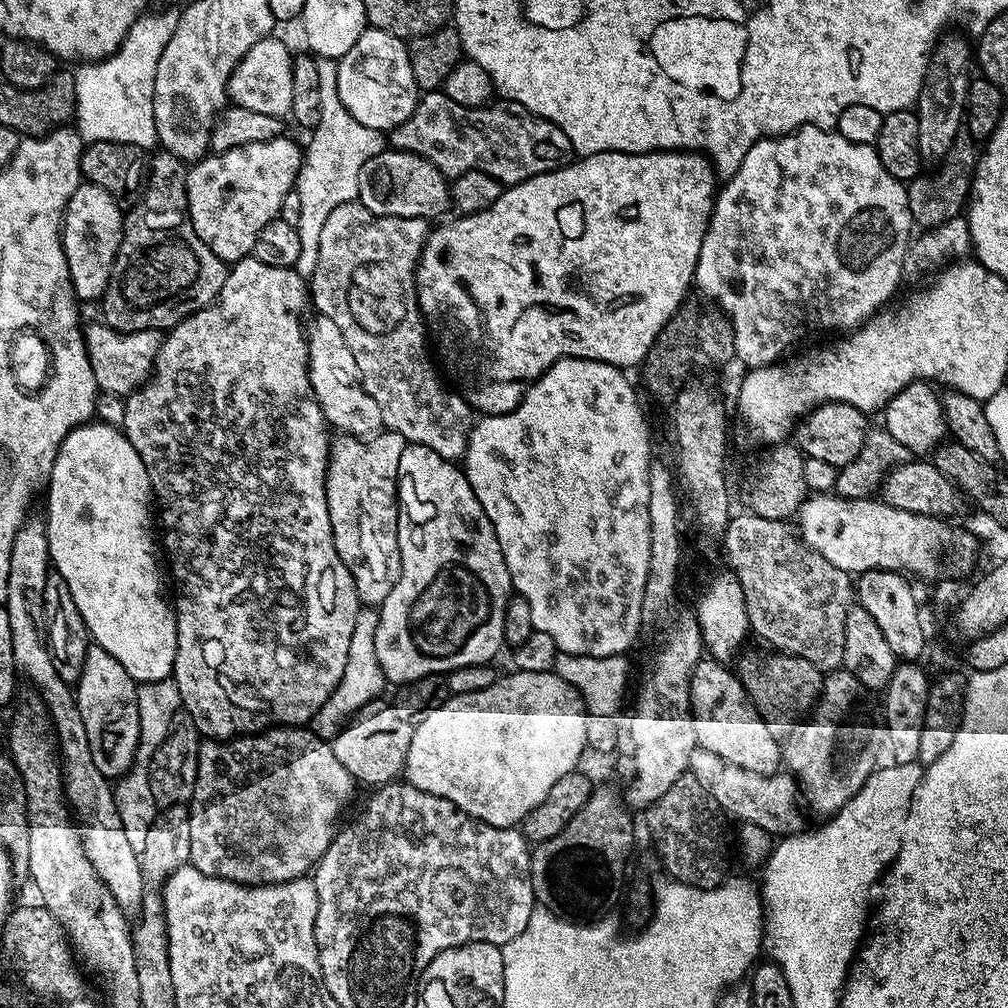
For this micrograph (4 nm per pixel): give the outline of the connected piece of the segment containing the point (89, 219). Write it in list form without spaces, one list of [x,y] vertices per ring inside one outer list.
[[[81,182],[78,190],[74,190],[74,194],[64,211],[62,239],[64,241],[66,262],[68,263],[68,278],[72,282],[73,292],[76,293],[81,301],[99,301],[103,297],[105,290],[108,289],[108,279],[112,273],[112,267],[122,242],[124,218],[125,213],[122,211],[121,205],[113,196],[106,194],[106,190],[102,190],[102,186],[94,186],[87,182]]]

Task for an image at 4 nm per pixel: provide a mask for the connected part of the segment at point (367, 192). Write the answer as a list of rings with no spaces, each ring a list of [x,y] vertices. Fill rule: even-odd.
[[[385,150],[370,158],[358,179],[358,202],[376,216],[422,218],[431,221],[453,207],[449,177],[413,152]]]

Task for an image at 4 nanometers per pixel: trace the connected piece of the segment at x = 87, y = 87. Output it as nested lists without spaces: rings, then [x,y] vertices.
[[[172,8],[151,12],[137,18],[120,44],[120,49],[112,56],[107,56],[104,60],[81,63],[80,69],[75,69],[74,127],[80,133],[81,140],[126,142],[149,150],[157,147],[154,74],[158,70],[158,58],[162,58],[162,50],[166,50],[166,42],[170,42],[178,26],[180,12]]]

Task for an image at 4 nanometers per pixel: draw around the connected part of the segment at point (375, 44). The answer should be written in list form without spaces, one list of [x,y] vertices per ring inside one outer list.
[[[365,27],[354,46],[337,61],[336,70],[339,100],[368,128],[391,132],[417,108],[420,91],[410,66],[407,43],[401,37]]]

